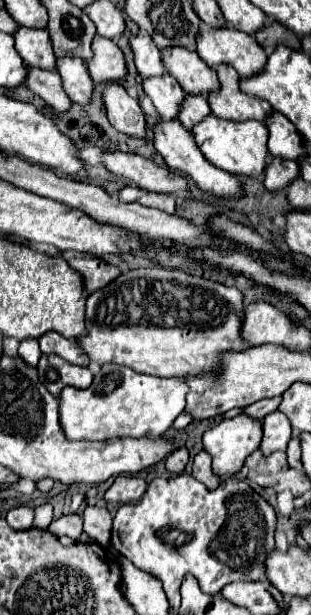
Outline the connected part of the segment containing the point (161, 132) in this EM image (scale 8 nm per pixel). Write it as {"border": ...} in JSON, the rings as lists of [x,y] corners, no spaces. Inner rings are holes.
{"border":[[[171,119],[171,121],[159,121],[155,127],[153,127],[153,145],[155,149],[161,153],[161,157],[165,159],[167,167],[169,169],[175,169],[175,171],[181,171],[185,175],[189,175],[205,193],[211,193],[211,195],[219,195],[219,197],[239,197],[243,191],[241,191],[241,183],[235,175],[223,171],[223,169],[217,169],[215,165],[211,165],[203,153],[199,151],[199,147],[195,145],[195,139],[191,135],[191,131],[187,131],[179,119]]]}

